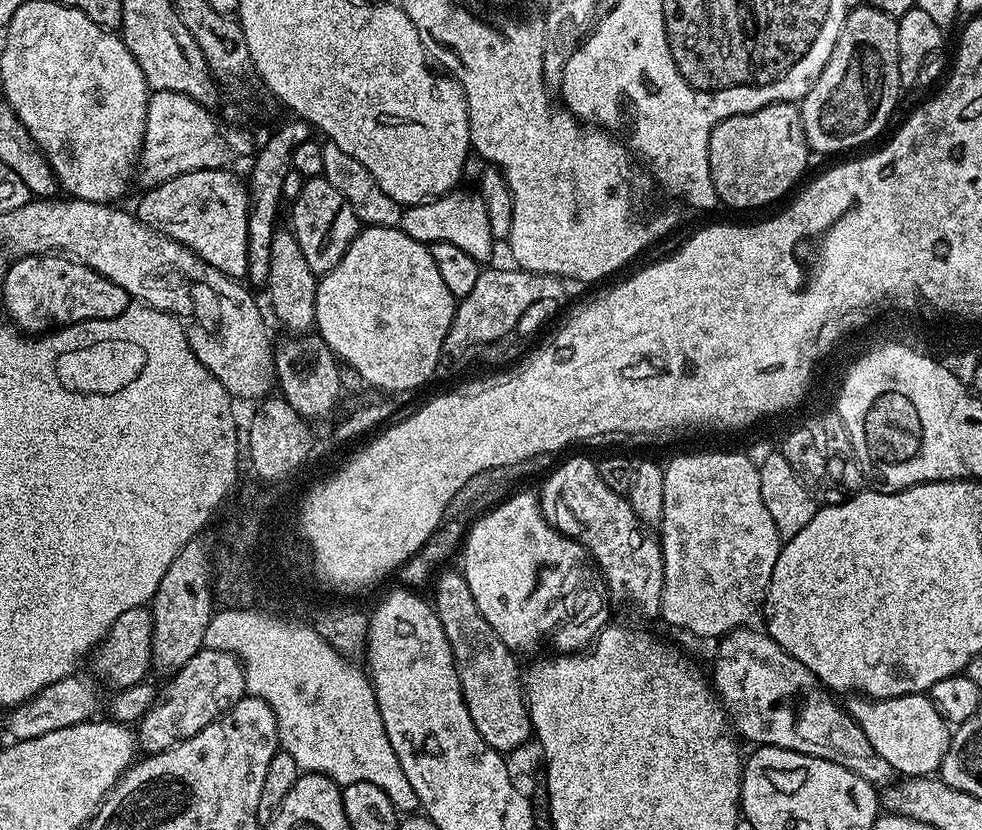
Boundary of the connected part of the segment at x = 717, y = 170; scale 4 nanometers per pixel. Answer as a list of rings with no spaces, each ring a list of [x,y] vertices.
[[[795,103],[767,104],[753,112],[734,114],[714,126],[710,134],[708,157],[710,174],[714,182],[716,199],[732,208],[760,208],[772,204],[808,168],[810,149],[804,141],[804,128],[800,124],[800,109]]]

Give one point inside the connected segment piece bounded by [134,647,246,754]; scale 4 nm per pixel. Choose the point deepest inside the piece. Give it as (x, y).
(209, 685)

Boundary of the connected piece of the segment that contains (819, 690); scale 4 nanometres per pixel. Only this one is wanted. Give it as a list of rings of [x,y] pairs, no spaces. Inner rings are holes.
[[[741,626],[729,632],[717,644],[720,645],[716,648],[716,661],[712,664],[712,672],[710,671],[711,683],[724,705],[724,711],[728,713],[733,729],[741,737],[744,735],[752,746],[785,748],[798,754],[822,758],[838,766],[846,766],[846,770],[866,778],[866,782],[873,786],[893,783],[894,773],[890,762],[886,762],[886,758],[882,758],[882,754],[878,754],[874,746],[870,746],[870,738],[866,738],[859,723],[853,717],[851,720],[836,705],[837,697],[816,679],[813,672],[806,670],[806,666],[802,666],[798,658],[786,654],[786,650],[782,650],[782,646],[778,646],[778,642],[774,642],[767,631],[755,632],[752,626]]]

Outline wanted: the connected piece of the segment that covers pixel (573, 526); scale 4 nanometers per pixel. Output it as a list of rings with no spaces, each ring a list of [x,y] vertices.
[[[572,456],[569,460],[562,461],[560,465],[556,464],[543,477],[544,489],[539,489],[538,492],[540,513],[544,515],[544,520],[549,526],[557,528],[561,534],[569,536],[571,540],[578,541],[588,551],[588,555],[600,569],[600,575],[604,578],[611,599],[613,596],[614,599],[629,604],[630,607],[636,608],[638,615],[645,616],[648,620],[657,619],[662,606],[664,581],[664,555],[660,552],[660,541],[653,533],[652,536],[648,533],[651,531],[641,524],[634,510],[630,510],[627,495],[610,490],[610,486],[602,482],[596,466],[595,459],[587,460],[584,456]]]

